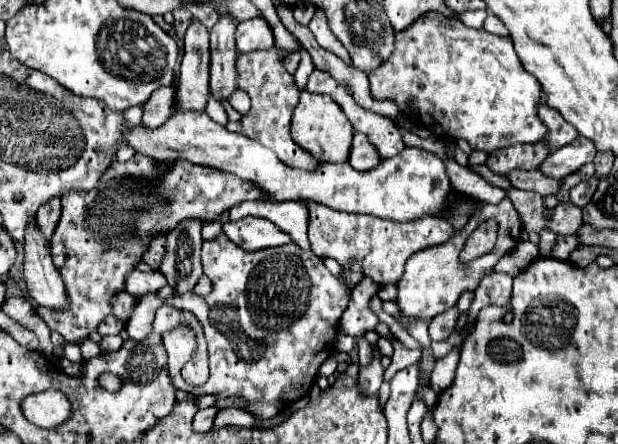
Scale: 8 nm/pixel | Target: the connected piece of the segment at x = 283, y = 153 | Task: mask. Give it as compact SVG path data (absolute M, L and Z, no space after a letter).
M273 45L269 51L251 51L237 57L237 85L251 97L251 111L241 119L241 135L259 141L265 147L273 149L280 161L287 167L315 171L321 161L313 159L307 151L301 151L291 137L291 115L299 103L299 87L295 85L293 75L287 73L283 61L289 51Z

